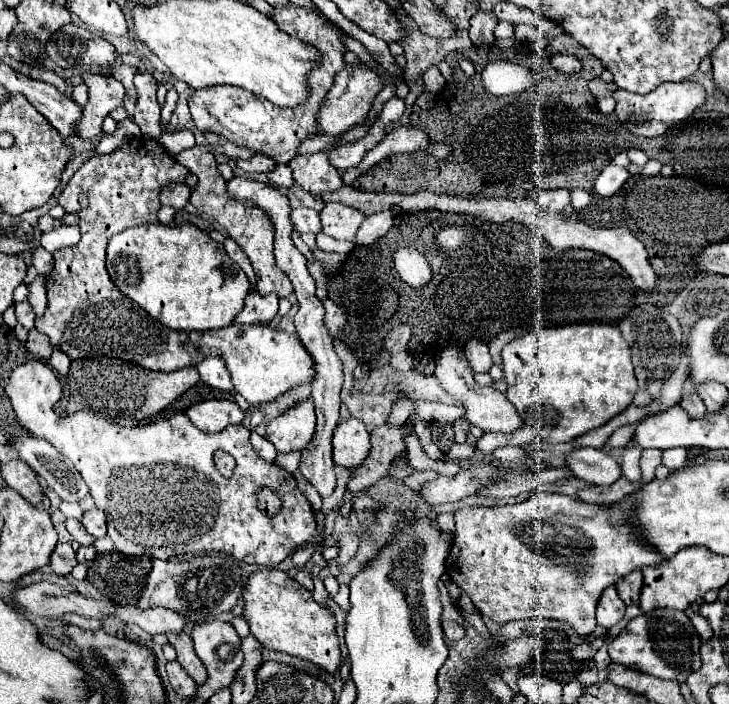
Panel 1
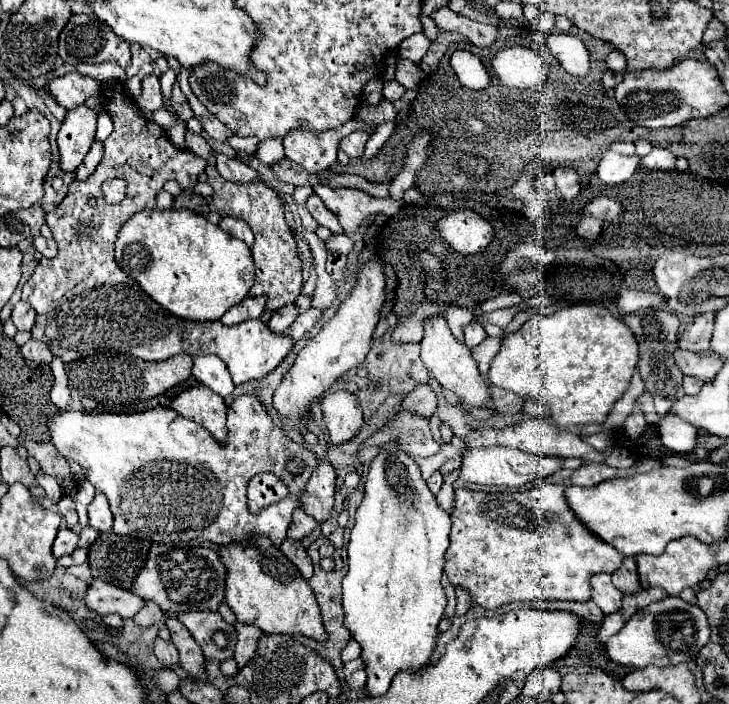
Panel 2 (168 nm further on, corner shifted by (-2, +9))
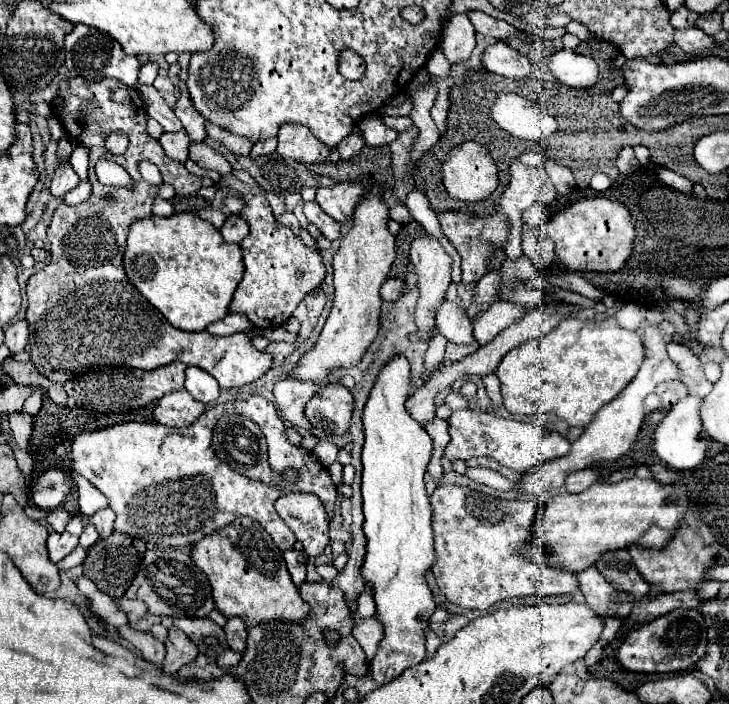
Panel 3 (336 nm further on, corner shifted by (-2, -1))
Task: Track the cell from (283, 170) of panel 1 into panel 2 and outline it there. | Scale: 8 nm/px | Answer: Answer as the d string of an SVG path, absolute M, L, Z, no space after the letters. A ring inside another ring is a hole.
M268 139L268 141L260 141L258 149L256 149L256 157L264 163L264 165L274 165L280 159L284 159L284 149L282 149L282 139Z

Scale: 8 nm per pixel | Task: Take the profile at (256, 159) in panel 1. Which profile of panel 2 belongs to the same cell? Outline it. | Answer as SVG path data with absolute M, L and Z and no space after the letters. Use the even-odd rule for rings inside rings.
M232 135L226 141L234 151L246 151L246 153L256 153L258 147L258 139L256 137L240 137L240 135Z

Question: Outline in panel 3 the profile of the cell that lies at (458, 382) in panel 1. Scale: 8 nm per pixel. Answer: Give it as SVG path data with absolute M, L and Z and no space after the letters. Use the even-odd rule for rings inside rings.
M424 235L420 239L416 239L412 245L410 245L410 261L416 269L416 277L418 277L418 293L420 293L420 299L418 299L418 305L416 305L416 313L414 313L414 319L416 319L416 325L418 325L418 331L422 333L428 333L432 335L436 331L436 311L440 307L440 303L444 301L444 295L450 287L450 257L446 255L446 251L442 249L442 245L432 237L432 235Z

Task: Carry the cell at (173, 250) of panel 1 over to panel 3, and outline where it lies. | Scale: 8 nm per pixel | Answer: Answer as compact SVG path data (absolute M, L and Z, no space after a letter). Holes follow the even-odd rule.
M176 213L172 217L148 217L132 223L124 251L124 271L132 285L174 325L182 331L204 331L210 323L224 319L234 291L244 273L240 245L226 243L218 229L194 213Z

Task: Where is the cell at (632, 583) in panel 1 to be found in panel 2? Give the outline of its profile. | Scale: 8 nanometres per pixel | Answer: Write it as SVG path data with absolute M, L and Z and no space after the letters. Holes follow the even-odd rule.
M624 557L622 565L612 573L612 583L622 593L636 593L636 591L642 589L640 581L638 581L638 571L636 571L634 557Z

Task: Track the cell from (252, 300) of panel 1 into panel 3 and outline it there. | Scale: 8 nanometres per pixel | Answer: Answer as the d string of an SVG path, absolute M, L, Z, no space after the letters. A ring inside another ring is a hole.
M230 313L230 315L226 315L224 319L208 325L206 331L212 333L212 335L234 335L234 333L240 333L240 331L250 333L250 331L252 331L252 323L250 323L250 319L244 317L244 315L234 315L234 313Z

